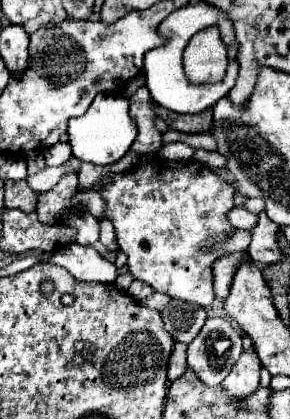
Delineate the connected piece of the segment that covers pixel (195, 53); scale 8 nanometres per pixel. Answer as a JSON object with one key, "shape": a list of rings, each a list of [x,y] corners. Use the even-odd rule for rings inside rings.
{"shape":[[[214,26],[200,30],[184,50],[184,72],[192,84],[208,84],[224,78],[226,66],[228,56]]]}

